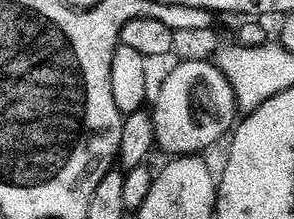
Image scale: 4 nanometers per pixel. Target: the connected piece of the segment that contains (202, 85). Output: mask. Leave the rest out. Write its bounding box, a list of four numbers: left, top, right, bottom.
[151,61,238,157]

